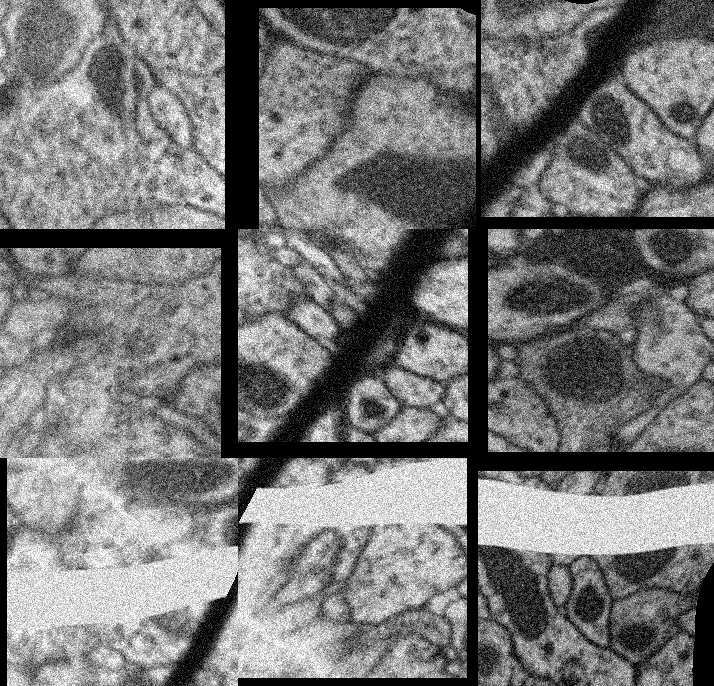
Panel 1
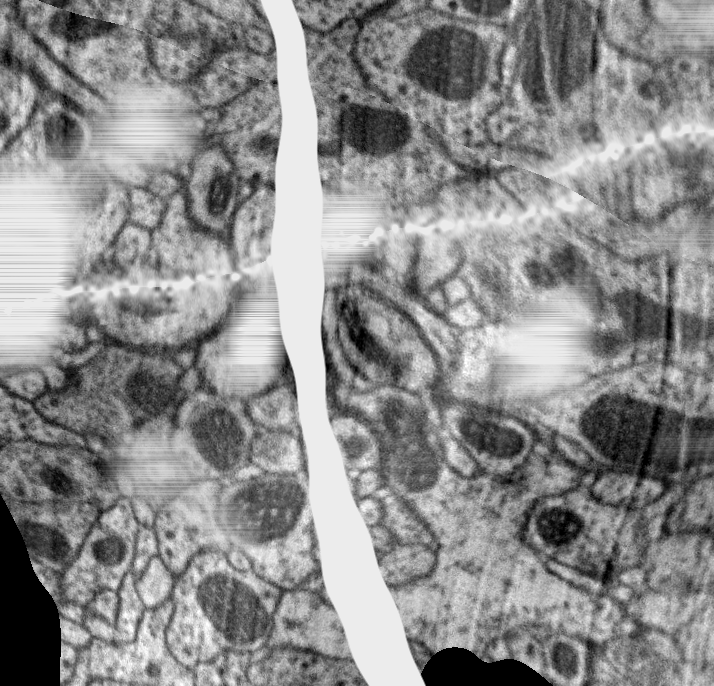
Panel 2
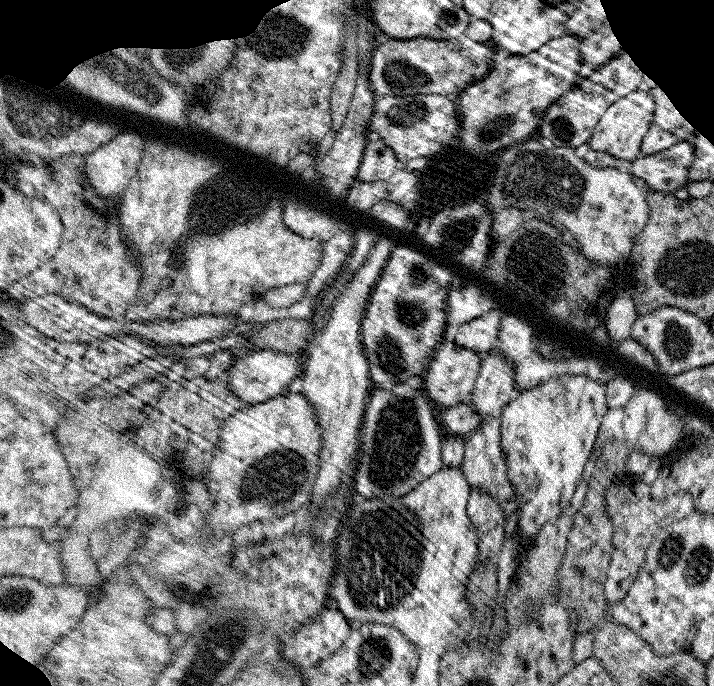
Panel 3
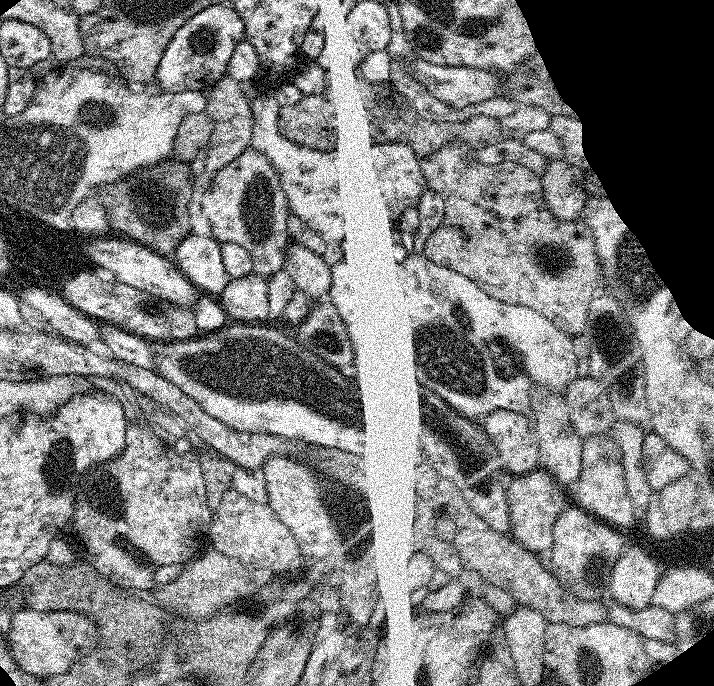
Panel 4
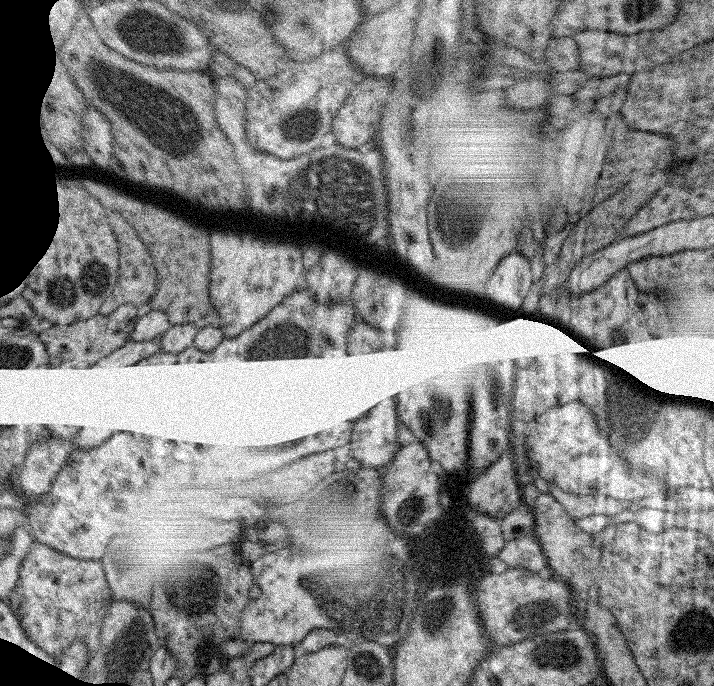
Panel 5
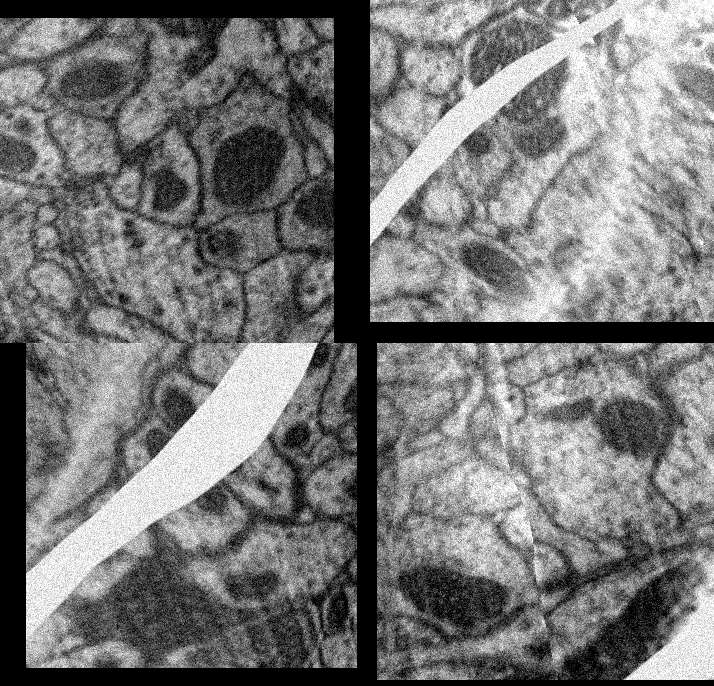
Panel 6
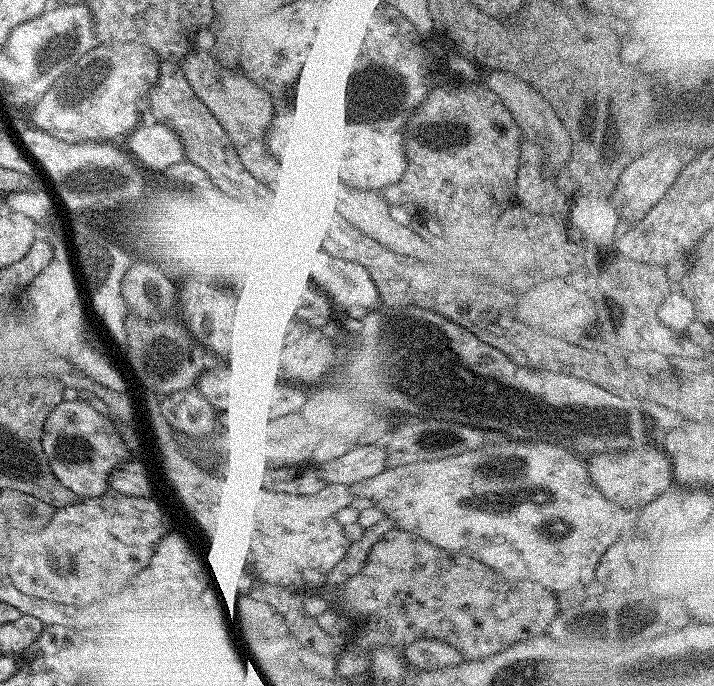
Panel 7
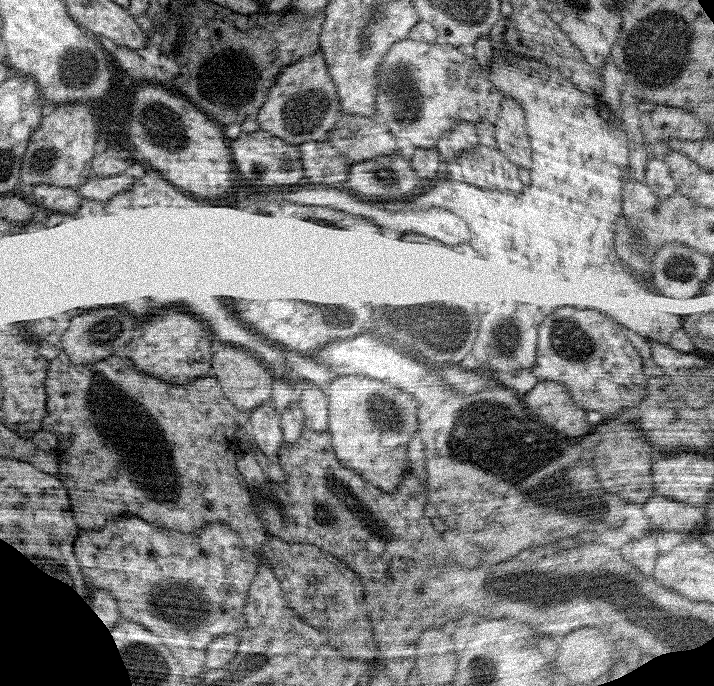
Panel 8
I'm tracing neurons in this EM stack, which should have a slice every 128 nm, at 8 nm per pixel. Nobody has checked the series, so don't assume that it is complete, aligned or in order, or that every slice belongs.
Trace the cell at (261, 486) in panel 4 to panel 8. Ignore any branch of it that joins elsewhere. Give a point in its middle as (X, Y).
(314, 402)

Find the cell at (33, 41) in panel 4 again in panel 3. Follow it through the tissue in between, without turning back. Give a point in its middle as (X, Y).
(665, 172)

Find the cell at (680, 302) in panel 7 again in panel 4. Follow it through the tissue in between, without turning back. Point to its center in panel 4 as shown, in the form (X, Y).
(420, 573)

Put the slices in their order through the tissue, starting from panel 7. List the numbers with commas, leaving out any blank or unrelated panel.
7, 4, 6, 5, 3, 1, 8, 2

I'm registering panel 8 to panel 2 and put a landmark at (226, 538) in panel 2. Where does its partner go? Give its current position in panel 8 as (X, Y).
(394, 35)

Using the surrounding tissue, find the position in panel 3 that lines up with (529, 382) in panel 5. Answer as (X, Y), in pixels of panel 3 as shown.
(308, 265)

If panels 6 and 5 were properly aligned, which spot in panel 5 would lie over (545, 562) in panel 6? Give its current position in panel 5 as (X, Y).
(515, 284)

